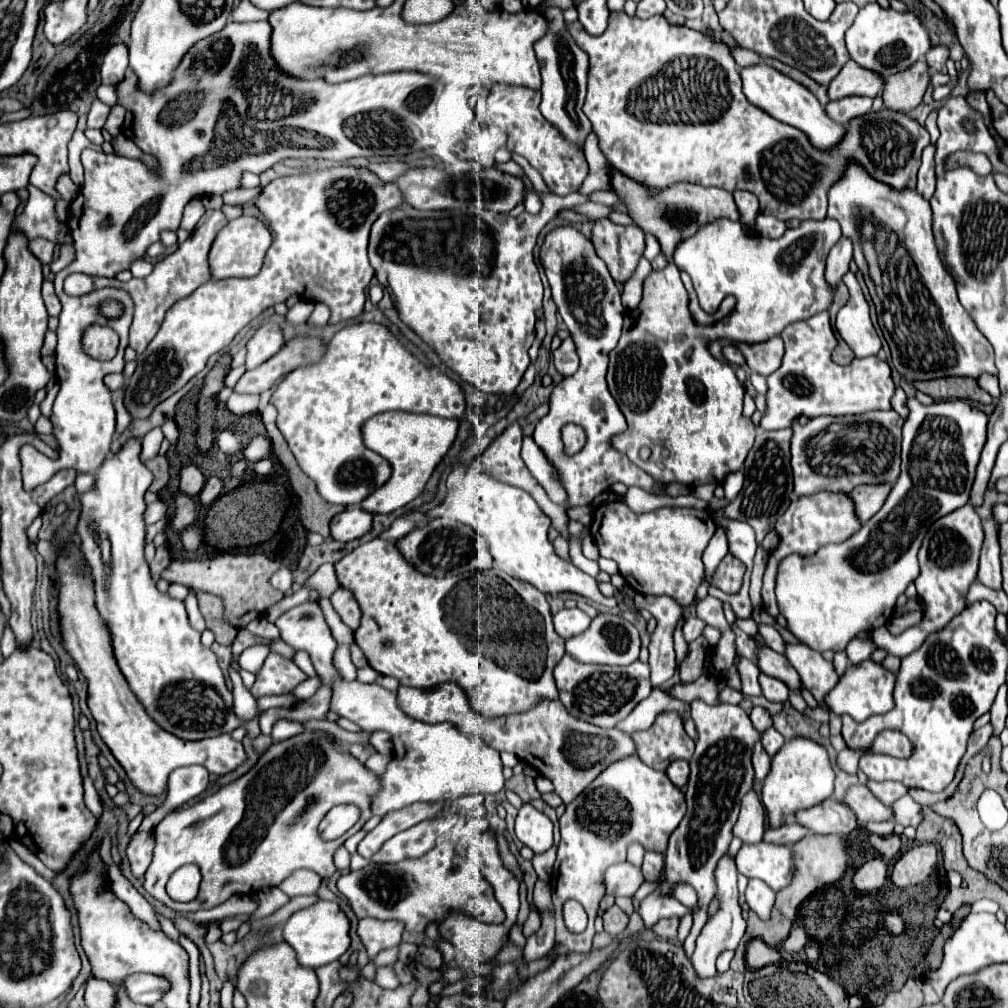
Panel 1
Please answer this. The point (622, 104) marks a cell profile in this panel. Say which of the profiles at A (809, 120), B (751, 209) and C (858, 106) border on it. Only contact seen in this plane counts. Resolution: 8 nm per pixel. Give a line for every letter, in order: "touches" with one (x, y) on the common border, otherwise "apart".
A: touches (783, 122)
B: touches (751, 193)
C: touches (857, 117)

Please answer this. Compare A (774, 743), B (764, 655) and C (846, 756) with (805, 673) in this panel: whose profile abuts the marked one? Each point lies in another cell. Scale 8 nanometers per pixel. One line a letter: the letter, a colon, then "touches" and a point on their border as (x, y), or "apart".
A: apart
B: touches (793, 669)
C: apart

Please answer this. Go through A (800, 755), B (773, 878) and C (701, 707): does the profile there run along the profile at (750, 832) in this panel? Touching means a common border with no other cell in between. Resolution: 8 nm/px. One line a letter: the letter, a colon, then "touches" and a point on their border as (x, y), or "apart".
A: touches (765, 810)
B: touches (752, 843)
C: touches (739, 812)

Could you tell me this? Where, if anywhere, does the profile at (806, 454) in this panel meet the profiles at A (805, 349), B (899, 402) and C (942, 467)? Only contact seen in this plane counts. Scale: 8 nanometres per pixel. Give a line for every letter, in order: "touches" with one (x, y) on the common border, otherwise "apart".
A: touches (850, 414)
B: touches (898, 413)
C: touches (900, 449)

